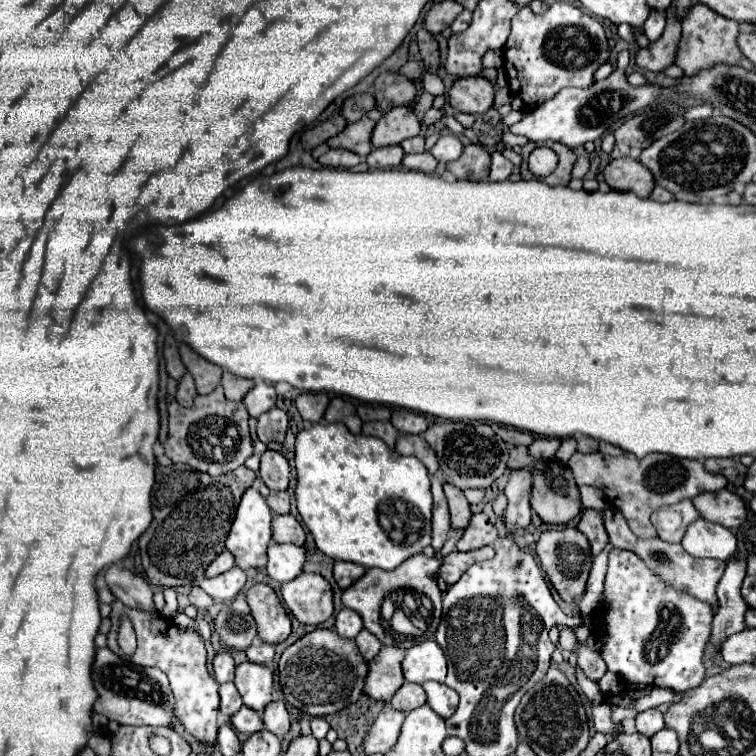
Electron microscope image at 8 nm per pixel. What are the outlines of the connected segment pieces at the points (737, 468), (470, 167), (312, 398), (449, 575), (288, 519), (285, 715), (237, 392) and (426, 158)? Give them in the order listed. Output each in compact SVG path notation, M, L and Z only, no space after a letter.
M731 458L731 460L705 460L703 466L705 466L707 472L723 474L729 480L731 486L743 486L743 482L745 482L747 468L737 458Z
M469 144L463 148L463 154L447 164L447 170L459 180L487 180L491 166L489 152L479 144Z
M313 392L299 394L295 400L295 406L297 406L301 418L307 422L319 422L323 418L327 404L329 404L327 394L313 394Z
M485 546L485 548L479 548L479 550L471 550L471 552L451 552L449 556L443 558L441 562L441 568L439 568L439 576L447 582L447 586L455 584L461 574L473 566L475 562L483 562L483 560L489 560L495 556L495 550L493 546Z
M283 514L273 518L273 540L279 544L295 544L303 546L305 542L305 530L295 520L293 514Z
M281 700L271 702L271 704L265 708L265 712L263 712L263 722L265 722L265 728L267 728L269 732L273 732L275 736L283 738L283 736L289 732L289 724L291 724L289 712L287 712L285 704L283 704Z
M223 372L221 384L223 384L225 396L227 396L229 400L243 400L243 396L253 388L253 382L251 382L251 380L233 376L231 372Z
M421 152L421 154L405 154L403 158L403 166L407 170L419 170L419 172L435 172L437 168L437 160L433 158L431 152Z

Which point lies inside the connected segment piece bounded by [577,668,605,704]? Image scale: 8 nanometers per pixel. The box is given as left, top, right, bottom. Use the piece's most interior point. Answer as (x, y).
(593, 692)

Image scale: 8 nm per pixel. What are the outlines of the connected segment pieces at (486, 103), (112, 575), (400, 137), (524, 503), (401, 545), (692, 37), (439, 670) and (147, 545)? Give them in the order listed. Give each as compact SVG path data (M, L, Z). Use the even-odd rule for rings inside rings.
M483 76L457 78L449 90L449 104L457 112L483 114L493 106L493 84Z
M111 564L105 572L105 582L115 598L119 598L127 608L137 610L155 610L153 604L153 590L151 586L131 570L119 568L117 564Z
M397 106L391 108L387 114L383 114L381 120L375 124L371 142L375 148L401 144L403 140L417 136L419 128L421 122L415 116L415 112L411 112L409 106Z
M519 468L511 472L511 478L505 486L505 496L509 500L505 510L507 528L527 528L531 522L531 484L533 474L529 468Z
M319 422L313 424L309 430L301 430L297 434L297 444L295 444L295 468L297 468L297 478L299 484L295 488L295 498L297 498L297 510L305 522L305 526L309 528L309 532L315 538L317 548L327 554L333 560L347 560L347 562L355 562L361 564L365 568L381 568L381 570L393 570L397 568L401 562L405 562L407 558L421 554L425 546L431 544L431 506L433 506L433 496L431 496L431 482L429 482L429 474L423 466L421 460L417 460L415 456L399 456L395 450L387 448L387 444L379 438L373 436L365 436L365 434L351 434L347 430L345 424L337 422L337 424L327 424L327 422Z
M693 4L689 12L683 18L683 36L677 46L675 64L685 74L695 74L701 68L711 66L713 62L727 62L727 64L739 64L743 68L755 68L737 46L737 34L739 34L739 22L719 16L715 10L707 8L705 4Z
M421 642L407 650L403 660L403 674L407 682L423 684L427 680L445 682L447 660L437 642Z
M173 464L169 468L157 466L153 488L153 522L139 538L139 554L149 582L155 586L183 586L201 580L205 568L225 548L225 538L235 518L239 500L255 478L257 474L245 466L239 466L235 472L227 472L217 478L211 478L209 474L199 474L185 464Z

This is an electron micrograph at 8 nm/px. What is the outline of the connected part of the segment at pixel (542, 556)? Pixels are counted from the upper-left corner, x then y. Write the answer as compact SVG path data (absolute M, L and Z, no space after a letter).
M567 526L563 530L545 530L545 532L541 532L541 538L537 542L535 552L537 552L539 560L541 560L541 566L543 566L545 574L547 574L547 578L551 580L553 588L561 594L561 598L565 602L573 602L575 598L583 596L593 556L589 552L587 538L577 528Z

